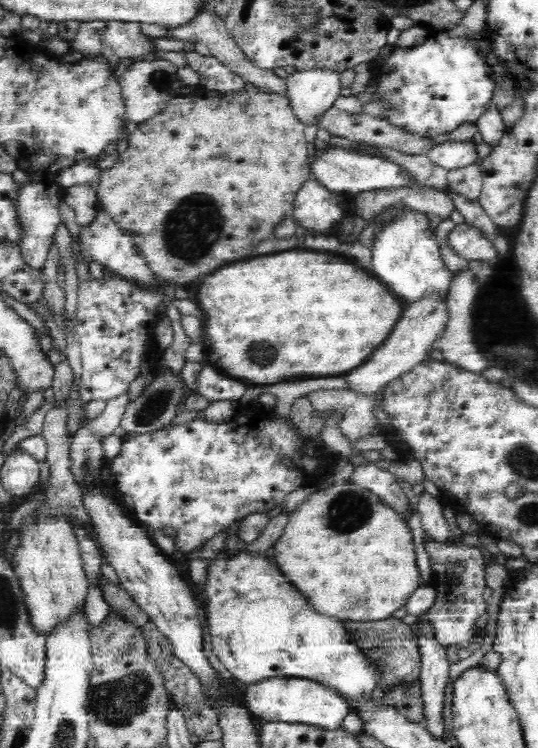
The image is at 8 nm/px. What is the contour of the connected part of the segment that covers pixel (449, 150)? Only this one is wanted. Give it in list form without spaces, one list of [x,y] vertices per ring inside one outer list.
[[[472,139],[466,142],[445,141],[434,146],[428,156],[435,164],[450,170],[476,162],[478,146]]]

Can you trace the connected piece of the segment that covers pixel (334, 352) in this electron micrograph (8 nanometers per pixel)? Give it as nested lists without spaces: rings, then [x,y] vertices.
[[[280,252],[280,254],[272,254],[272,256],[260,256],[260,258],[252,258],[252,260],[242,260],[242,262],[234,262],[228,264],[220,270],[216,270],[214,274],[206,276],[200,282],[200,288],[196,292],[198,298],[197,308],[206,314],[206,340],[212,348],[208,348],[205,344],[204,353],[208,359],[207,364],[215,366],[217,371],[232,379],[241,381],[246,386],[252,385],[269,385],[278,384],[278,382],[298,383],[306,379],[322,378],[322,374],[326,376],[336,376],[342,372],[348,372],[356,366],[362,364],[362,360],[366,360],[388,336],[395,325],[399,322],[403,307],[401,304],[386,290],[378,284],[378,280],[372,280],[368,276],[364,276],[364,272],[360,272],[356,266],[342,262],[346,258],[340,256],[332,256],[332,254],[318,254],[318,252]]]

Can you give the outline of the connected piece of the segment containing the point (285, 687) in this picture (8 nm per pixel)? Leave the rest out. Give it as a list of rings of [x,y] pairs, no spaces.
[[[274,678],[248,686],[242,704],[267,723],[301,724],[324,732],[338,732],[349,713],[346,699],[338,691],[308,679]]]

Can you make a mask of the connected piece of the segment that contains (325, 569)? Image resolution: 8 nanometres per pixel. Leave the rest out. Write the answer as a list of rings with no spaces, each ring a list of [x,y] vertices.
[[[340,482],[326,490],[316,490],[287,516],[282,536],[275,542],[270,556],[283,578],[294,584],[314,610],[326,612],[328,616],[340,618],[340,621],[370,622],[384,620],[394,614],[419,588],[420,576],[414,564],[414,549],[412,533],[406,523],[382,506],[373,494],[356,488],[350,482]]]

